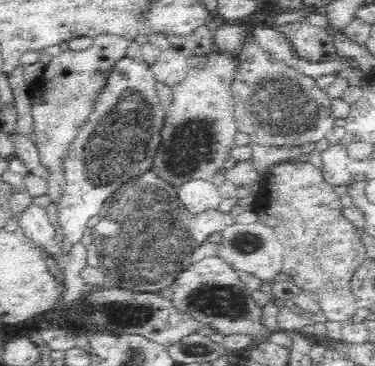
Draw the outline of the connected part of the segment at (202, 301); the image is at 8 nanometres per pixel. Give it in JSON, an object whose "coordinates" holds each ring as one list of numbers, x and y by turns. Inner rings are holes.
{"coordinates":[[218,255,189,264,169,287,173,305,179,311,188,313,201,323,212,325,212,329,220,334,246,333,256,337,258,342,265,341,269,334,261,324,262,307,253,299,252,292,239,278,237,271]]}

